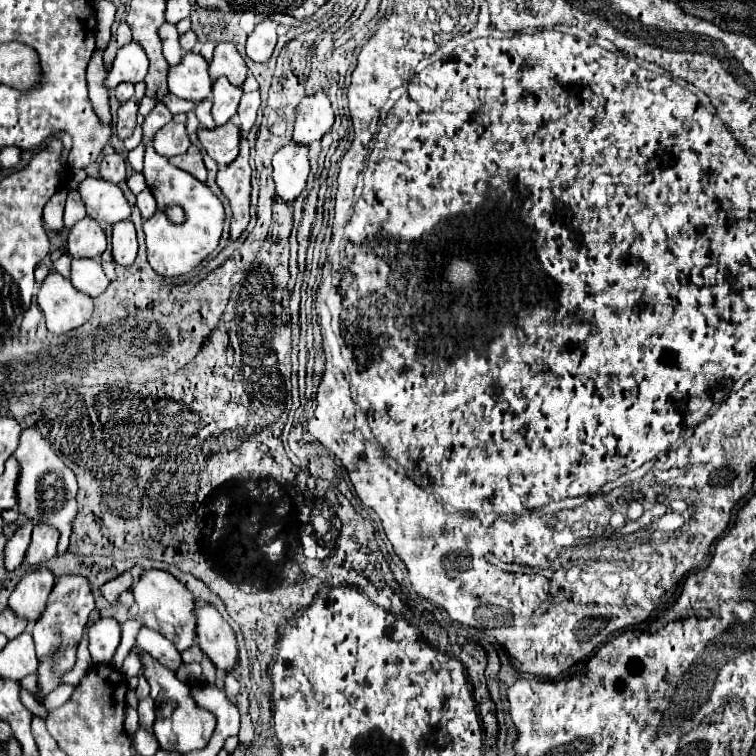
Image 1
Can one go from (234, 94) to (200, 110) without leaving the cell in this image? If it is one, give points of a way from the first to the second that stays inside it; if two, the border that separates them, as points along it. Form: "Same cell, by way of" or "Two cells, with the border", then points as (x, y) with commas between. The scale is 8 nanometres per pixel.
Two cells, with the border (212, 98), (213, 106), (211, 111), (216, 126)

